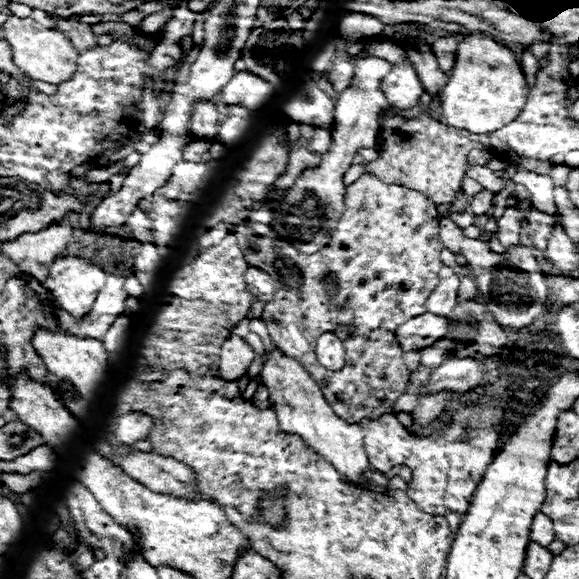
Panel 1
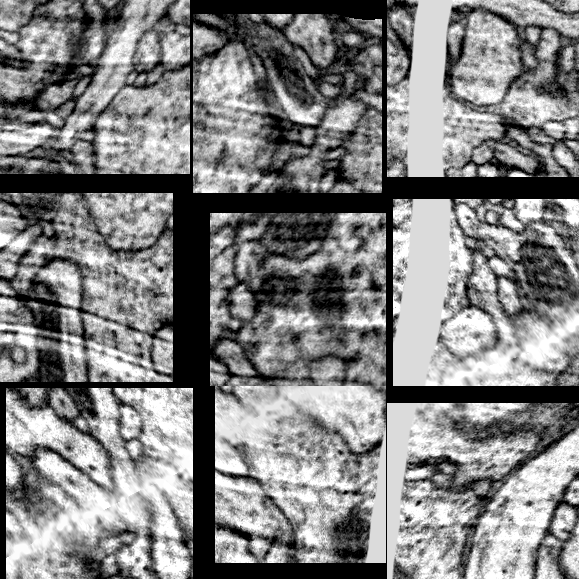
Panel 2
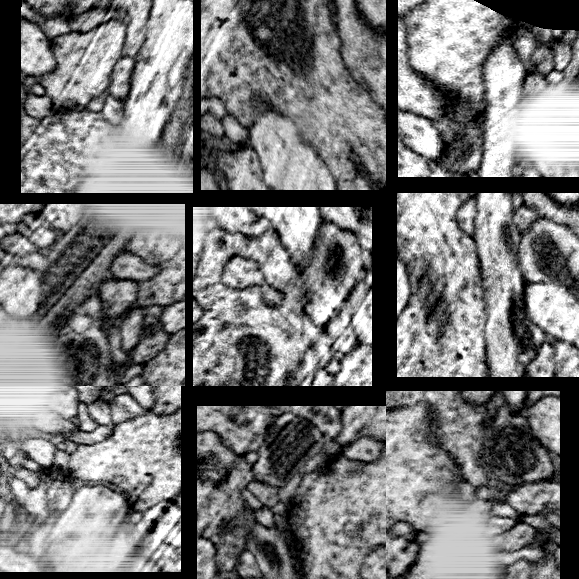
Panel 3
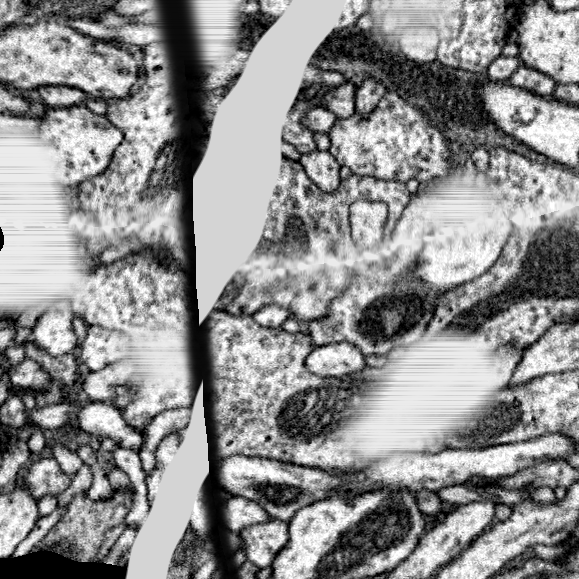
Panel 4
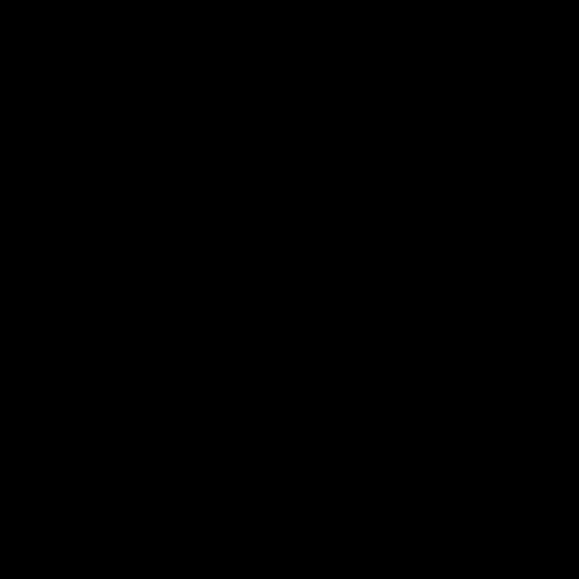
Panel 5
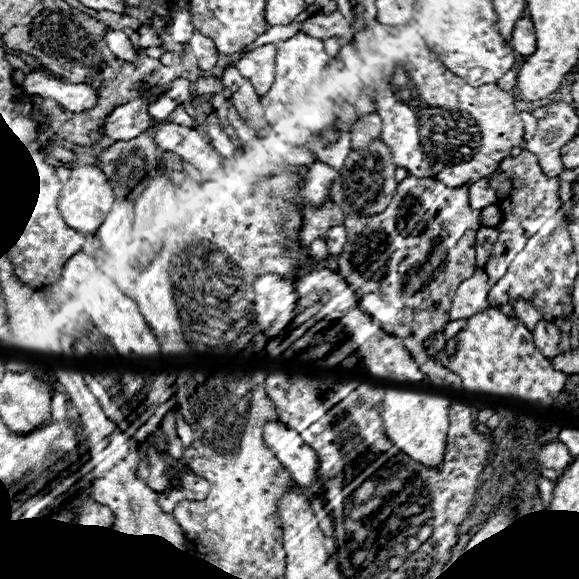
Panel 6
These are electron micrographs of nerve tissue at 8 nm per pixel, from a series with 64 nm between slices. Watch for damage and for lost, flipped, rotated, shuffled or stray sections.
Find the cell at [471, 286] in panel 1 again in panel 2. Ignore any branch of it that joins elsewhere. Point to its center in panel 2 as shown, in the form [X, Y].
[511, 296]

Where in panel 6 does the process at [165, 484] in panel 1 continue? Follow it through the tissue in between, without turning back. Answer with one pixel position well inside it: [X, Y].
[298, 459]

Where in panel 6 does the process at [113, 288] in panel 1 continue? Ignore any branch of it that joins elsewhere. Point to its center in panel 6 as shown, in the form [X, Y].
[82, 275]

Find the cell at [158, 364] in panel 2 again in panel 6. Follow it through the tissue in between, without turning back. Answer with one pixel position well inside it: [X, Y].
[274, 302]

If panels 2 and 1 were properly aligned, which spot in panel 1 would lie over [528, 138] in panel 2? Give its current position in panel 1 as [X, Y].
[525, 170]

